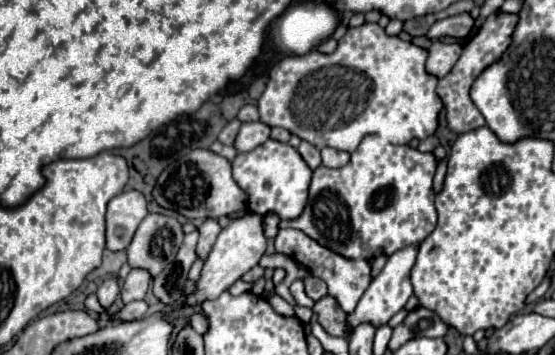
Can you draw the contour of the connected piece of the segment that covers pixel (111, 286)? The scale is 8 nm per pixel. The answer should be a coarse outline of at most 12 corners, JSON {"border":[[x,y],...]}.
{"border":[[114,279],[98,287],[96,297],[104,309],[116,301],[120,289]]}

